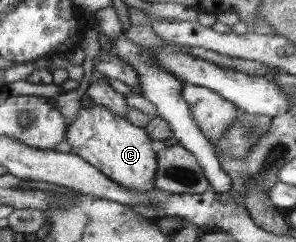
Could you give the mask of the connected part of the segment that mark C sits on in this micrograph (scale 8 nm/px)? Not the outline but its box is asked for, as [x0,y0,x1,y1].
[66,101,159,192]

